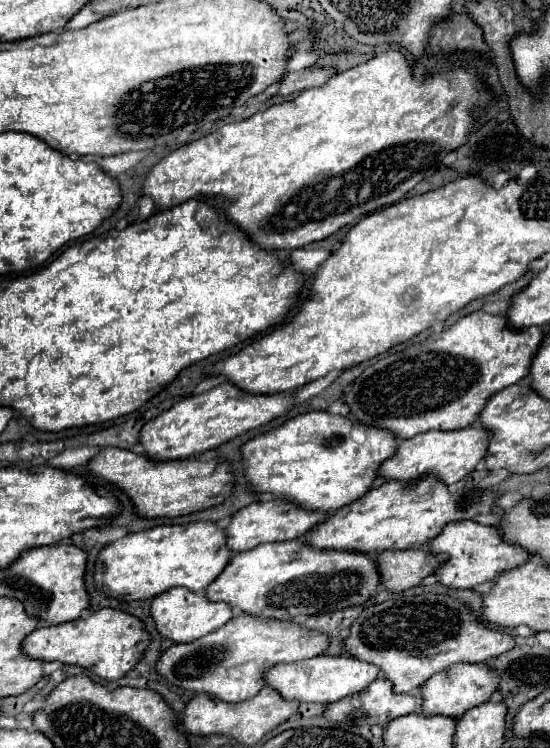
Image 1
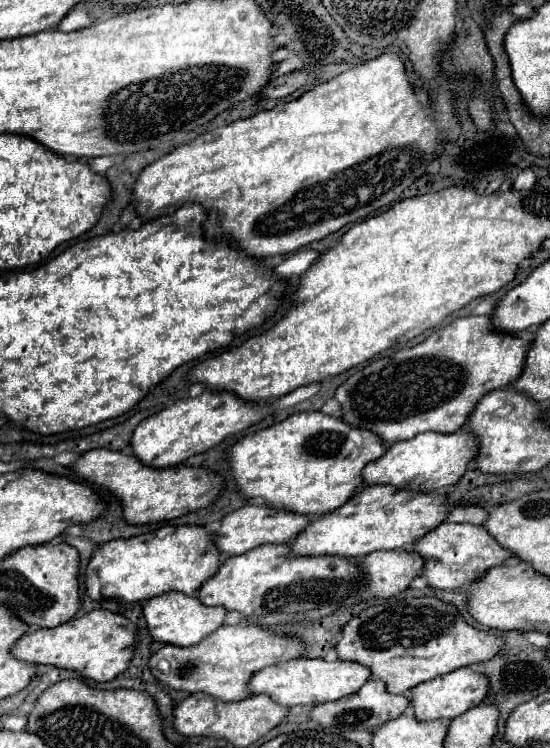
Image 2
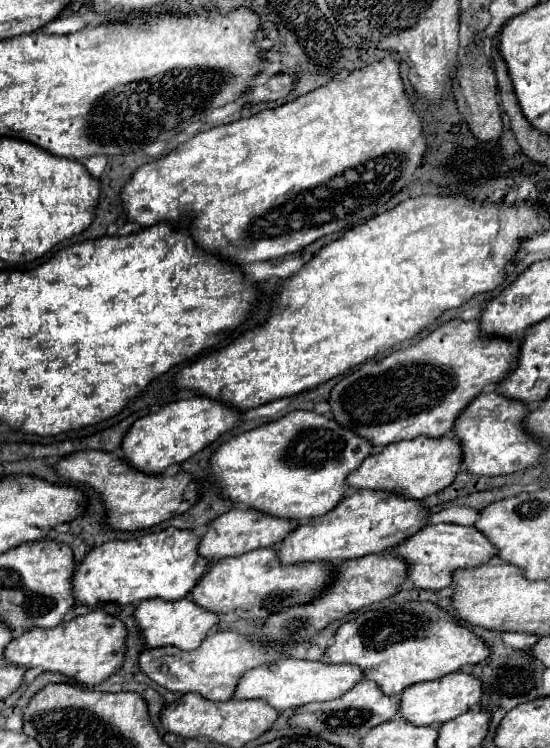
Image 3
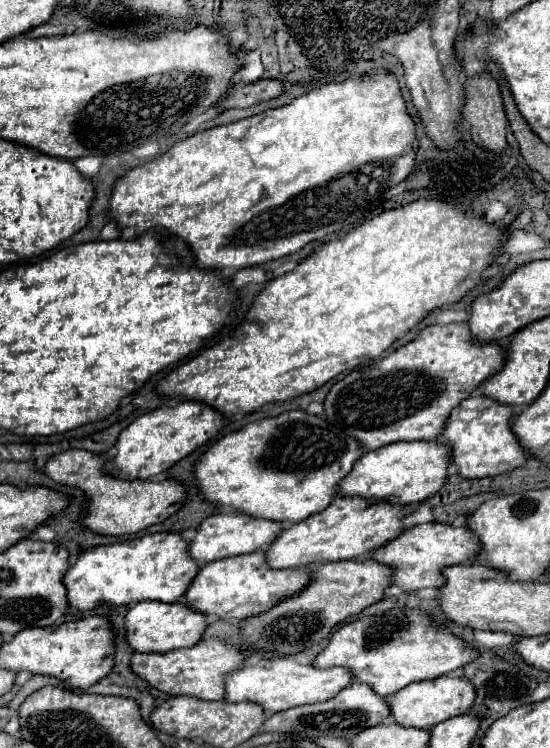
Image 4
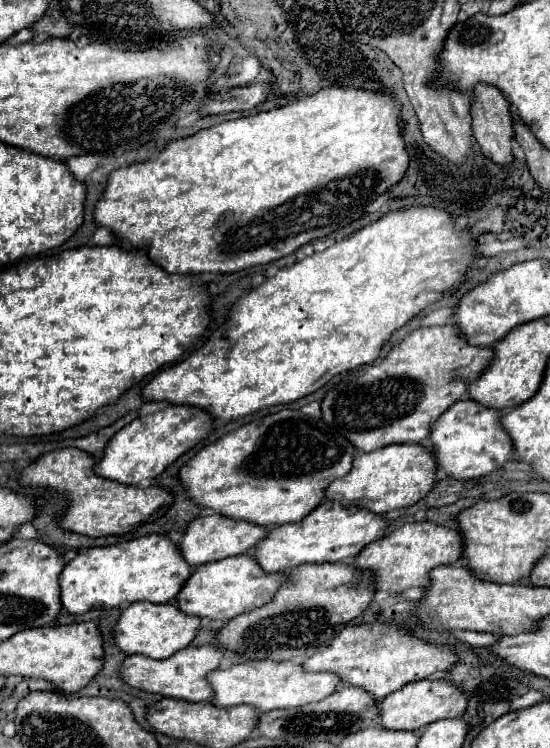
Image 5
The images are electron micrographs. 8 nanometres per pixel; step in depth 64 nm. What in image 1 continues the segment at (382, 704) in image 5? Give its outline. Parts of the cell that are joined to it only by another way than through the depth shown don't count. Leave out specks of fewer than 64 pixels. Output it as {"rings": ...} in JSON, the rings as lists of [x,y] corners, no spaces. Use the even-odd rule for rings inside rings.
{"rings":[[[452,664],[452,668],[432,676],[420,694],[424,698],[422,714],[444,714],[452,718],[460,718],[470,708],[488,702],[490,696],[496,692],[496,672],[488,668],[488,664]]]}

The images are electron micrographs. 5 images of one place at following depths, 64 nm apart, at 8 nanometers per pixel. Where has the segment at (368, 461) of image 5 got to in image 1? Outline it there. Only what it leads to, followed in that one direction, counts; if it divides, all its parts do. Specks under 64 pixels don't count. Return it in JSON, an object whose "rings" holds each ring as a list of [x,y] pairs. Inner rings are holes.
{"rings":[[[468,426],[450,432],[430,430],[426,434],[418,434],[414,438],[400,442],[396,456],[392,456],[382,464],[380,476],[390,480],[412,480],[424,474],[438,474],[446,484],[454,484],[464,476],[468,476],[476,468],[476,464],[484,458],[490,438],[492,436],[484,426]]]}

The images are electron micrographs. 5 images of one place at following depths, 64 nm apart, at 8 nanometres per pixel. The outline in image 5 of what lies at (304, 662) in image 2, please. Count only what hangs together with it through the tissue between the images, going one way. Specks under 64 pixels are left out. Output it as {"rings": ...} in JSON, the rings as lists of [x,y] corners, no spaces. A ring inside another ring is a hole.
{"rings":[[[258,660],[258,662],[246,662],[230,666],[228,670],[216,670],[208,674],[208,680],[214,688],[212,704],[216,706],[236,706],[236,704],[250,704],[258,708],[260,712],[270,712],[278,708],[296,708],[302,704],[318,702],[336,692],[340,686],[340,678],[332,676],[332,672],[304,672],[300,664],[294,664],[292,660],[274,662],[274,660]]]}

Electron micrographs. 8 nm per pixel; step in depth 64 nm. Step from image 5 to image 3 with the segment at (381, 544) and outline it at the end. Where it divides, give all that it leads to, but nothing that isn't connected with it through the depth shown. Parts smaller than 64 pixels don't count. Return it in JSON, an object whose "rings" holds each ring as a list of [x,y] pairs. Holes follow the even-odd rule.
{"rings":[[[428,524],[418,534],[396,546],[392,552],[402,556],[410,564],[408,582],[414,582],[418,588],[426,590],[448,588],[456,570],[478,568],[496,556],[496,548],[480,530],[476,530],[474,526],[458,524]]]}

